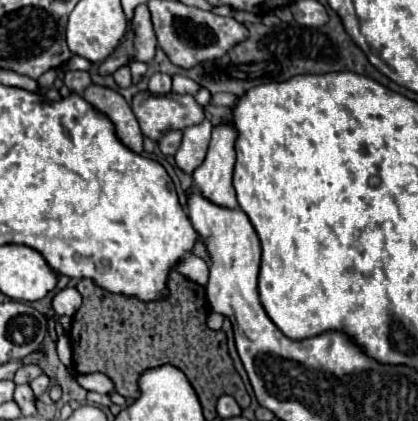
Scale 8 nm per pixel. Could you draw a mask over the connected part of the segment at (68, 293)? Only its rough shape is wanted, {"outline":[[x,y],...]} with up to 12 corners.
{"outline":[[63,288],[53,296],[57,316],[73,316],[81,306],[75,288]]}

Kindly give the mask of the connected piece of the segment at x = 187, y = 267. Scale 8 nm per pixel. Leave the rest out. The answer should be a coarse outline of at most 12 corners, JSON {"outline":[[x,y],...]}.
{"outline":[[193,256],[179,262],[177,270],[197,284],[207,284],[207,262]]}

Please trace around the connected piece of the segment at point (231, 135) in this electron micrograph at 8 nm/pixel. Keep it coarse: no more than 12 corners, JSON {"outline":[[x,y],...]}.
{"outline":[[235,124],[213,126],[207,158],[193,172],[199,192],[239,206],[231,184]]}

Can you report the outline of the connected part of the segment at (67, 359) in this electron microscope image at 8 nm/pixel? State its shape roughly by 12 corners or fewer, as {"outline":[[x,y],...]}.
{"outline":[[56,331],[58,357],[65,366],[73,363],[71,341]]}

